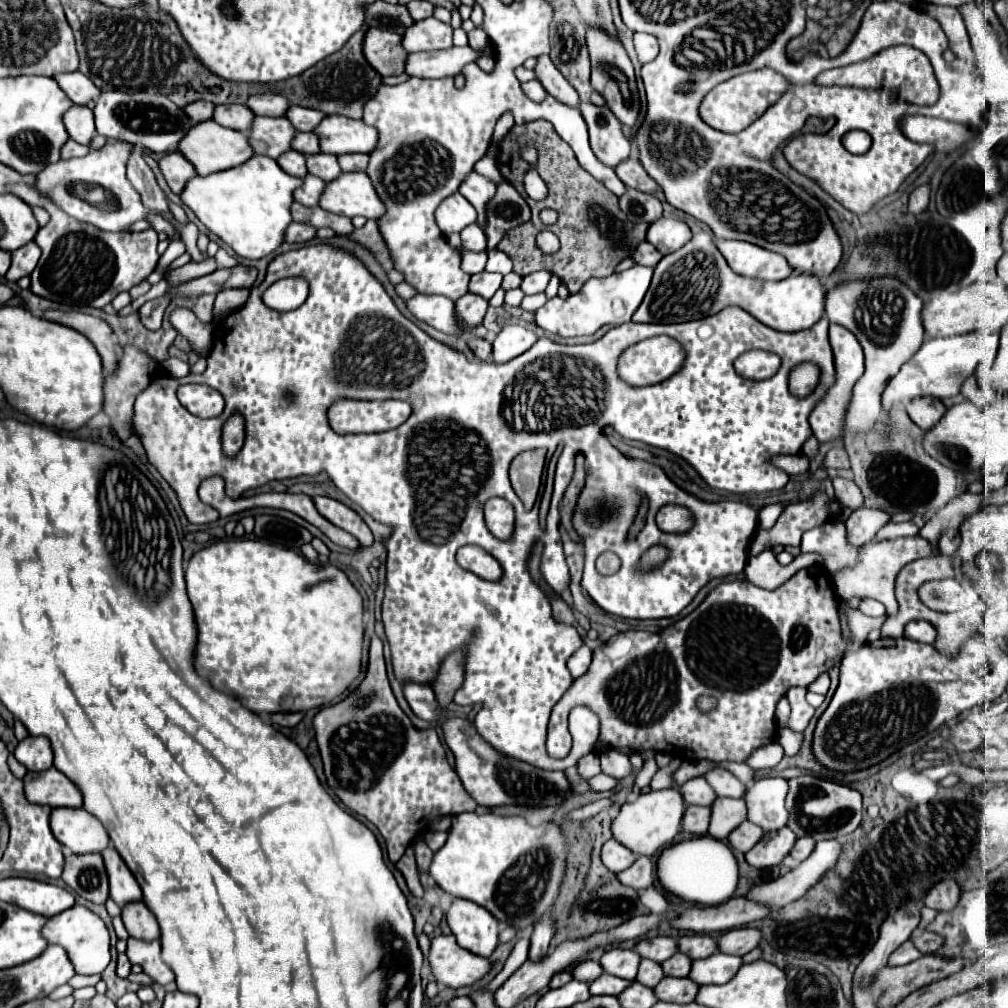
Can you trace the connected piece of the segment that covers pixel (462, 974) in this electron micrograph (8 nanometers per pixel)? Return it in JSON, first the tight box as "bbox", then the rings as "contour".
{"bbox":[429,936,489,988],"contour":[[[433,936],[429,946],[429,970],[435,982],[459,988],[481,980],[489,972],[489,960],[461,948],[455,936]]]}

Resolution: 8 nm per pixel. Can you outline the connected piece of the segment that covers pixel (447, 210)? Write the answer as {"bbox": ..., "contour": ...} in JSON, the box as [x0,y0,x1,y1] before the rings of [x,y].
{"bbox":[435,192,477,236],"contour":[[[459,192],[451,198],[445,198],[435,210],[435,222],[439,230],[449,236],[453,232],[461,232],[465,226],[477,222],[477,212]]]}

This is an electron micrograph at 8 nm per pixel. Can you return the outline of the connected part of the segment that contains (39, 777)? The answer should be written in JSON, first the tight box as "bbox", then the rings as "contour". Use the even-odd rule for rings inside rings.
{"bbox":[25,768,83,808],"contour":[[[57,768],[43,772],[27,772],[25,796],[33,804],[47,804],[51,808],[79,808],[83,806],[81,790]]]}

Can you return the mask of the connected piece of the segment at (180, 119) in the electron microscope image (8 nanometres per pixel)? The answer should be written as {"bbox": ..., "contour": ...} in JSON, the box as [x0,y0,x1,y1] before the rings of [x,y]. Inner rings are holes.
{"bbox":[95,92,191,152],"contour":[[[101,92],[95,108],[95,128],[101,136],[111,140],[123,140],[151,152],[175,152],[181,138],[191,128],[187,114],[175,106],[163,94],[123,94],[123,92]]]}

